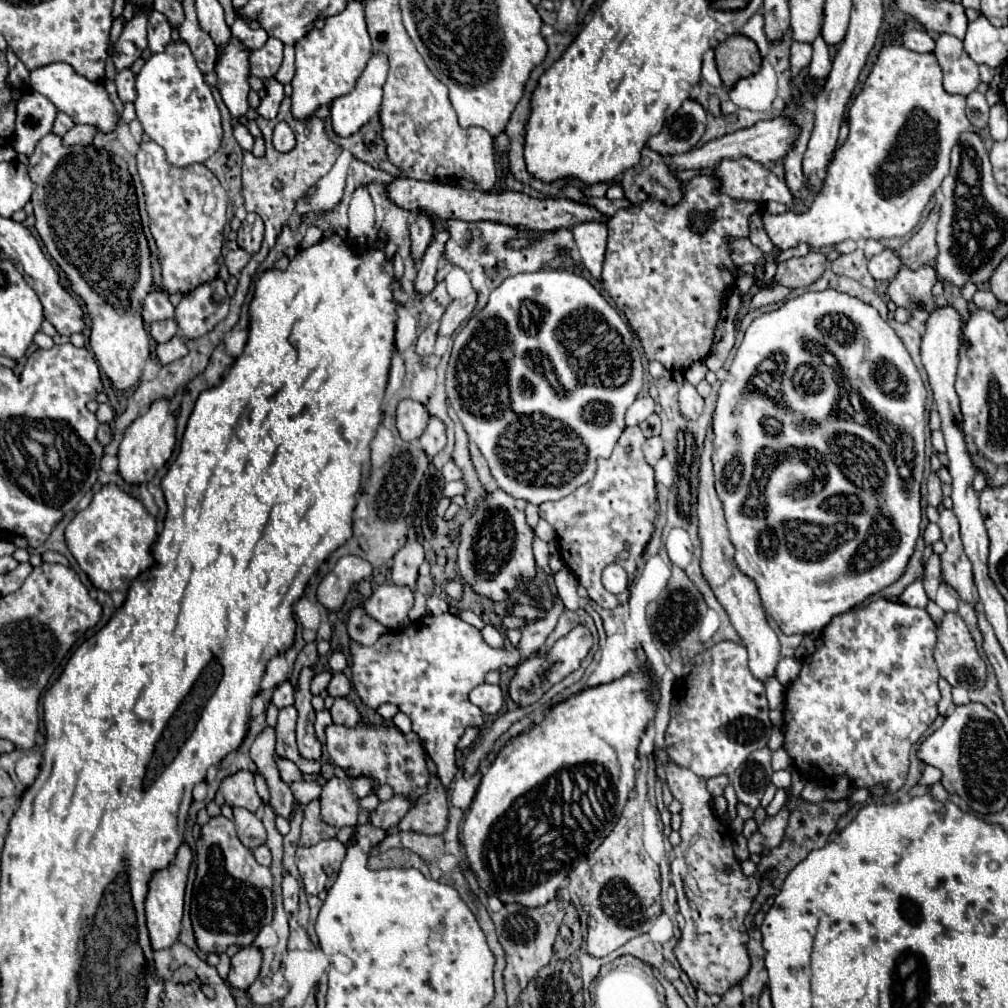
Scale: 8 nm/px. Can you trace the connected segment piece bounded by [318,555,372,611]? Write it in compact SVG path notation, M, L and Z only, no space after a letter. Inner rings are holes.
M346 555L320 581L320 585L318 585L318 601L326 609L334 611L344 603L348 591L356 583L360 583L364 579L370 579L370 577L372 577L372 565L366 559L360 559L356 555Z

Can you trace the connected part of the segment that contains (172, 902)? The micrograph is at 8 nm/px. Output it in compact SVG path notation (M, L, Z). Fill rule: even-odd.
M182 841L174 861L168 867L156 871L150 879L148 897L146 897L146 921L148 921L150 941L152 941L154 949L172 947L178 939L180 921L182 921L182 907L184 907L184 887L186 887L190 863L192 863L192 851L190 851L190 847L186 847L186 841Z

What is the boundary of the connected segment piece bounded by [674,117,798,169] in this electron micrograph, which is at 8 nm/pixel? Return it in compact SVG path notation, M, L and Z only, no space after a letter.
M778 117L778 119L768 119L768 121L758 121L754 123L752 127L746 127L746 129L740 129L740 131L734 131L730 135L724 135L720 139L712 139L710 143L702 145L700 149L692 149L680 157L674 157L674 163L676 163L676 169L704 169L704 167L716 167L720 159L724 157L730 157L730 159L736 159L736 157L750 157L758 163L772 163L776 159L782 159L786 155L786 151L790 149L794 137L796 137L798 129L794 125L790 125L790 121Z

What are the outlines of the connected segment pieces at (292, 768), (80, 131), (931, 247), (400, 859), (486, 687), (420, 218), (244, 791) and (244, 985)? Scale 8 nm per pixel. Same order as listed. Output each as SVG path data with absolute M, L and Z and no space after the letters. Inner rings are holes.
M278 759L278 771L280 771L280 777L286 781L286 783L292 783L292 781L318 781L318 775L316 773L302 773L298 769L296 763L288 761L288 759Z
M74 125L66 135L64 135L64 143L66 145L90 145L94 135L96 135L96 127L92 125Z
M936 203L936 207L932 209L932 213L924 221L924 225L918 229L918 233L912 235L902 245L900 255L908 267L916 269L924 263L932 263L932 259L936 259L936 223L938 223L938 217L940 217L940 205Z
M390 849L390 851L382 853L382 855L374 855L374 857L370 857L368 867L370 869L390 869L390 867L408 869L408 867L414 867L422 875L430 875L428 865L416 853L412 853L408 849Z
M480 683L478 687L474 687L470 691L470 701L478 705L486 715L496 715L504 705L500 685L490 685L490 683Z
M418 213L412 227L410 227L410 239L412 239L412 257L414 261L418 263L426 251L426 247L430 245L432 241L432 235L434 235L434 225L436 225L436 219L432 219L430 215L424 215L424 213Z
M238 771L226 777L220 785L220 793L230 807L242 807L256 813L262 805L262 799L254 787L254 775L250 771Z
M254 945L242 947L232 957L228 983L236 989L248 989L256 981L256 975L260 973L260 963L262 963L262 951L258 947Z

